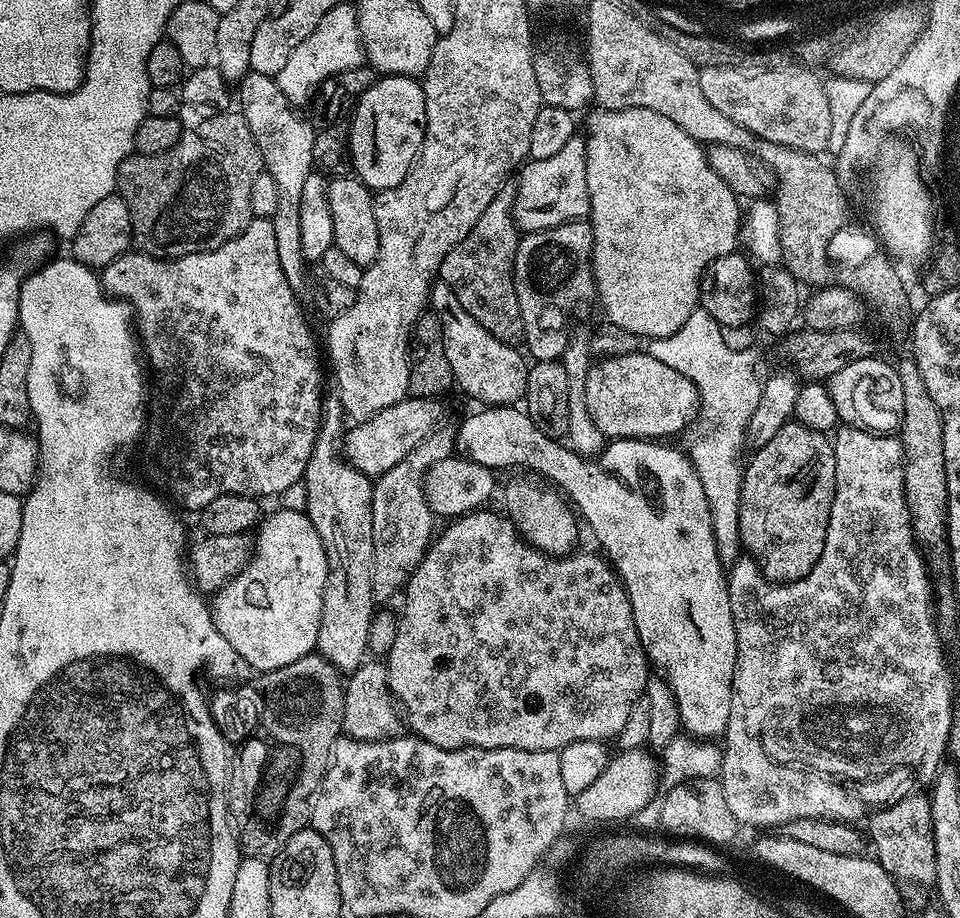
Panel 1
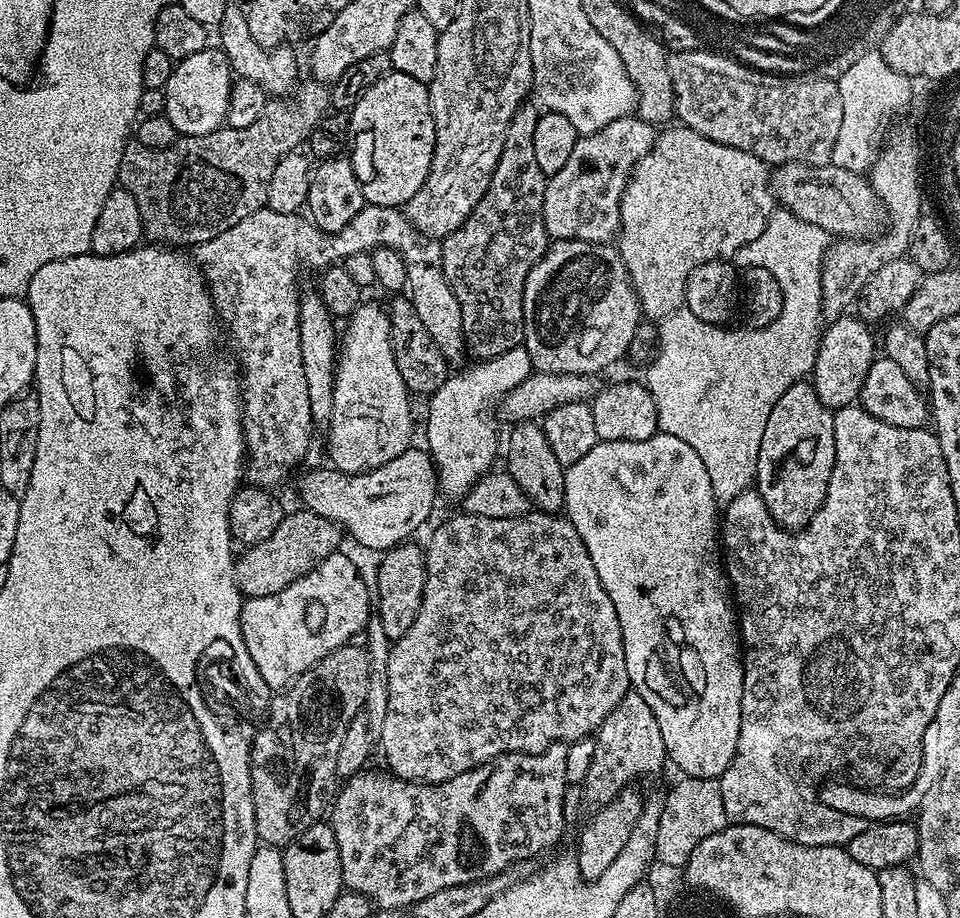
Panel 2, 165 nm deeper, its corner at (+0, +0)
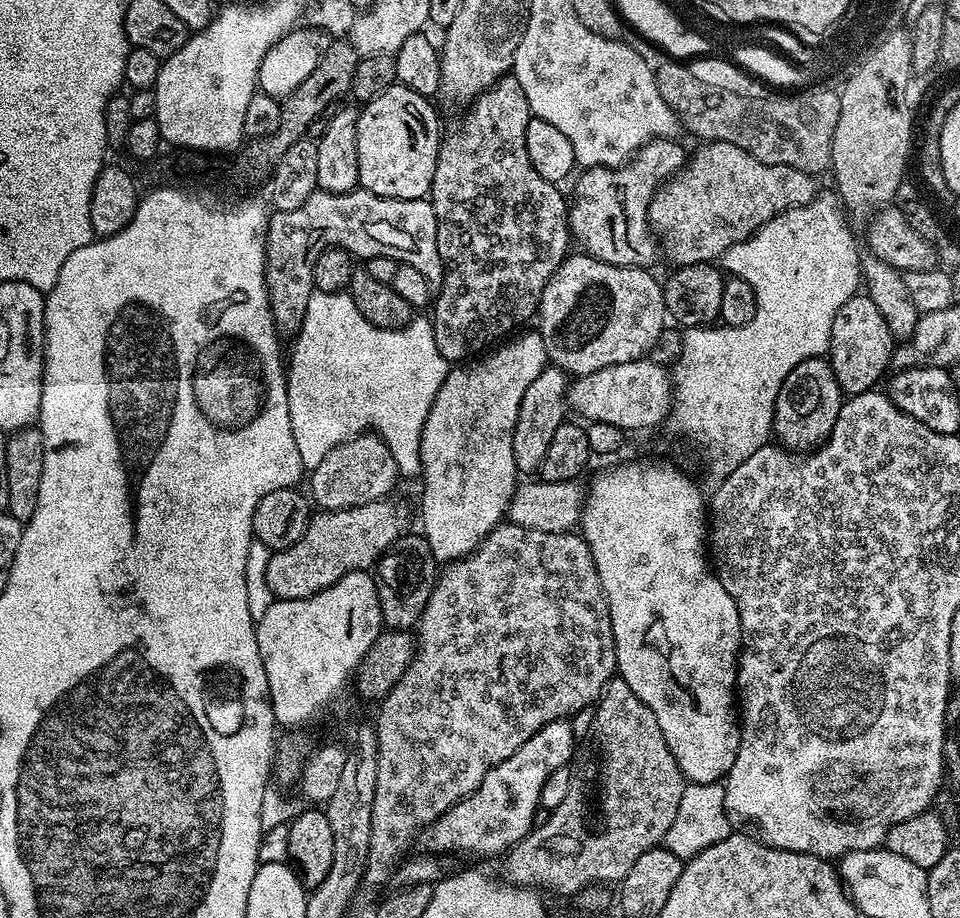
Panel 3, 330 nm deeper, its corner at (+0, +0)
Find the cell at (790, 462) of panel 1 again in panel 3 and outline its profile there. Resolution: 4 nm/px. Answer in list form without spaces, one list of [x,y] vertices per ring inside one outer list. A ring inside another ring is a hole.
[[[812,356],[806,362],[798,362],[798,366],[794,366],[790,374],[786,374],[782,390],[778,390],[772,419],[775,439],[783,447],[797,454],[819,448],[834,430],[834,422],[838,422],[838,414],[845,399],[834,378],[832,365],[827,359]]]

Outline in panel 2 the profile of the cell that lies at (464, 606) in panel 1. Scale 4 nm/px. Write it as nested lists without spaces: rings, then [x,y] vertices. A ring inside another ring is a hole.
[[[529,510],[518,518],[478,518],[467,514],[452,516],[444,520],[432,532],[432,537],[426,543],[424,553],[424,565],[428,571],[426,586],[422,594],[422,606],[418,606],[418,618],[414,618],[410,630],[402,634],[402,638],[395,640],[391,652],[388,654],[388,689],[390,690],[390,706],[386,710],[386,718],[382,722],[382,730],[378,734],[378,748],[384,751],[384,760],[387,771],[398,777],[400,780],[414,780],[425,784],[441,784],[443,780],[454,778],[463,772],[469,772],[471,768],[477,768],[480,764],[493,760],[495,756],[501,756],[507,752],[544,752],[552,744],[569,745],[573,740],[582,740],[591,737],[597,728],[602,726],[606,714],[622,702],[622,698],[630,690],[628,682],[628,671],[626,670],[626,654],[622,646],[622,626],[618,626],[618,614],[614,614],[614,602],[610,602],[610,594],[602,590],[602,582],[598,582],[598,570],[594,570],[594,562],[590,562],[590,554],[574,526],[567,518],[560,514]]]

